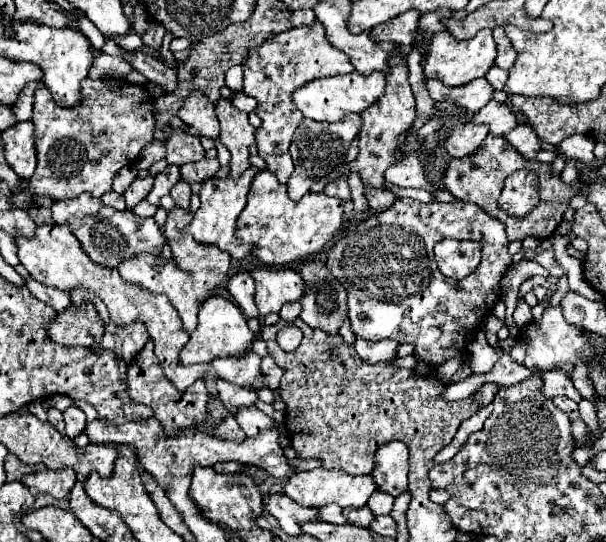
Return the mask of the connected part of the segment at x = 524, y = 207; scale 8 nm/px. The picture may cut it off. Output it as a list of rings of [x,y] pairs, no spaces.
[[[519,169],[511,173],[499,195],[499,207],[511,217],[525,217],[539,203],[539,181],[533,171]]]

